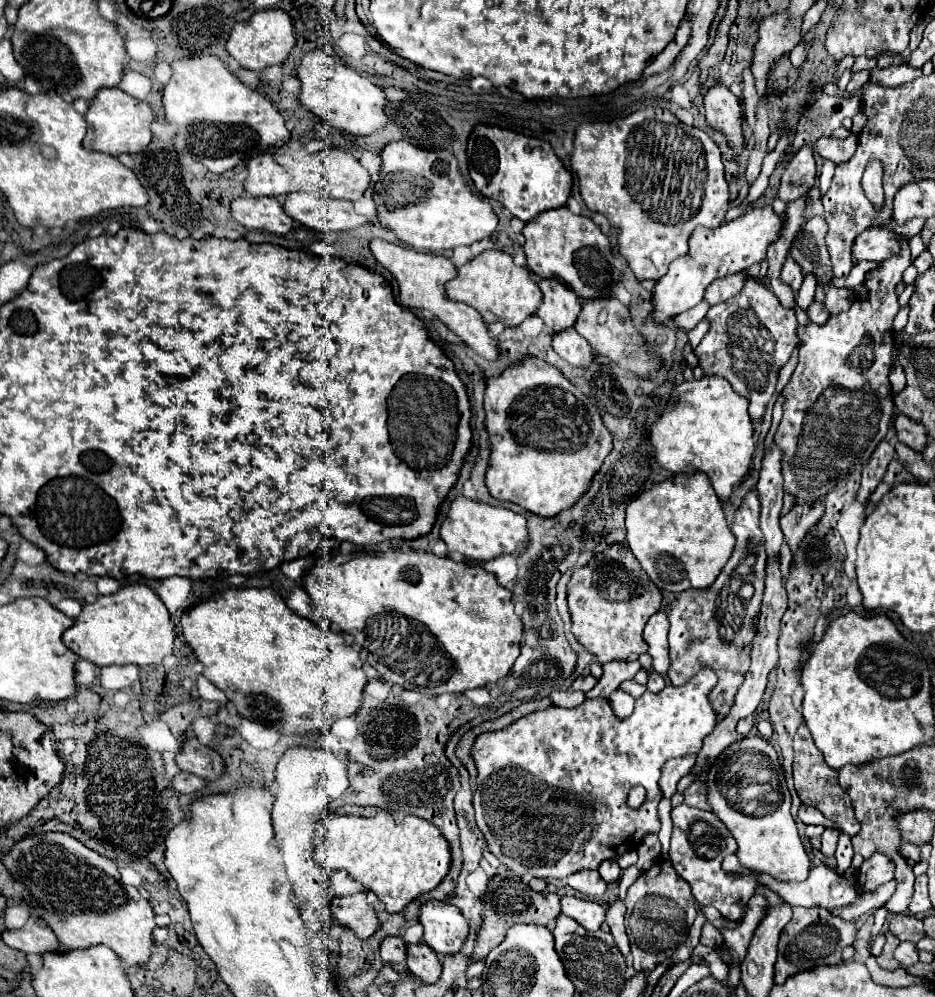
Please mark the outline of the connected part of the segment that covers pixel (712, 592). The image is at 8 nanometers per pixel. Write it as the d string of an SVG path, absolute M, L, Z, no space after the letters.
M751 490L743 504L735 512L735 520L731 532L735 536L735 550L729 562L723 566L721 574L715 582L705 590L689 588L675 596L675 600L667 606L669 612L669 680L673 686L687 684L697 672L709 668L717 674L717 684L709 692L709 702L713 710L725 716L735 704L735 696L745 682L745 674L749 670L751 660L751 640L753 632L753 616L761 608L763 586L765 586L765 548L763 534L759 528L761 518L761 502L757 490Z

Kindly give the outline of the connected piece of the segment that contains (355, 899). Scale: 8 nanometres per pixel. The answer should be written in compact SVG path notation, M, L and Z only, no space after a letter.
M365 892L333 898L331 912L339 926L349 928L357 938L369 938L379 928L377 914L371 904L367 904Z

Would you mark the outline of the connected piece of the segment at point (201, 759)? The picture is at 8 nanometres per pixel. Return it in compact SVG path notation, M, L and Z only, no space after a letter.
M195 736L183 742L179 754L175 756L175 764L187 774L195 774L207 780L215 780L223 772L219 754L215 754L209 746L203 746Z

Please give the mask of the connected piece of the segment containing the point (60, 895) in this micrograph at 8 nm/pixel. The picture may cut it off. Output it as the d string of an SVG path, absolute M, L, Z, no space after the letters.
M45 832L45 834L27 834L21 840L17 840L11 846L11 850L3 856L3 864L21 884L23 898L29 904L29 908L49 922L49 928L55 932L63 950L105 944L121 958L123 964L137 966L149 960L153 946L151 932L155 928L153 910L149 902L139 896L137 888L125 886L121 882L117 864L111 858L101 856L99 852L87 848L83 842L65 832Z

